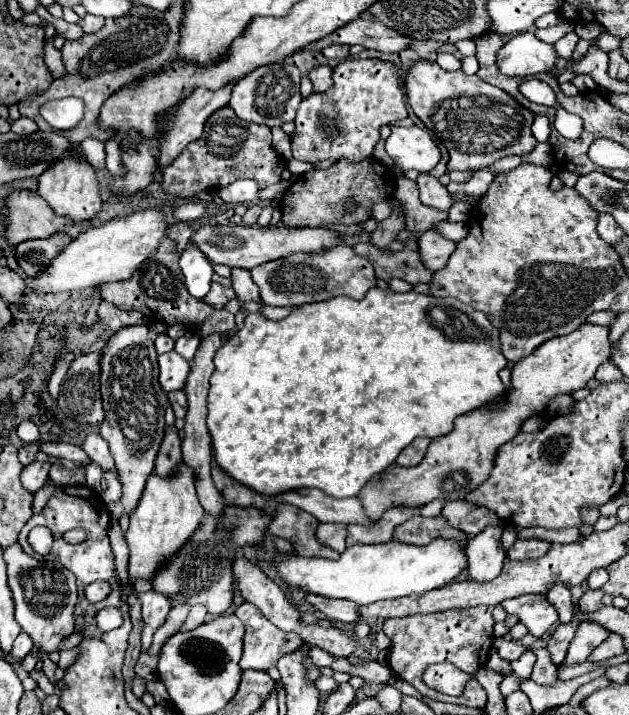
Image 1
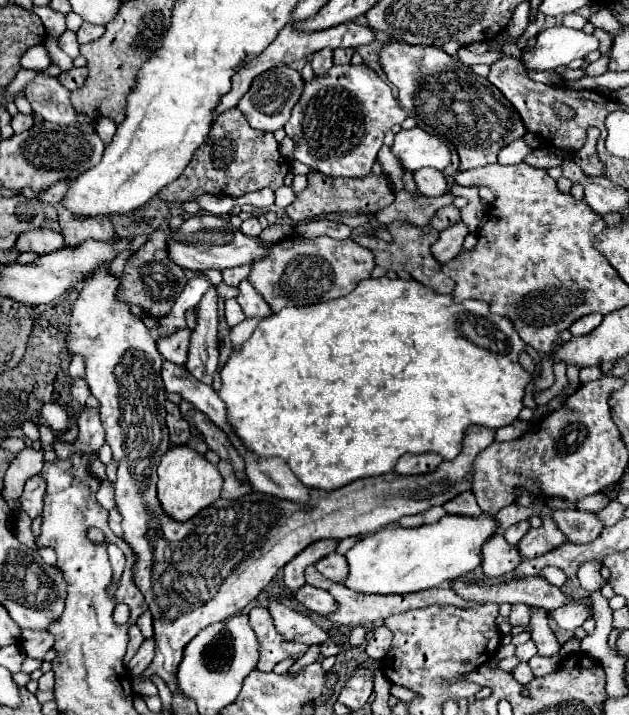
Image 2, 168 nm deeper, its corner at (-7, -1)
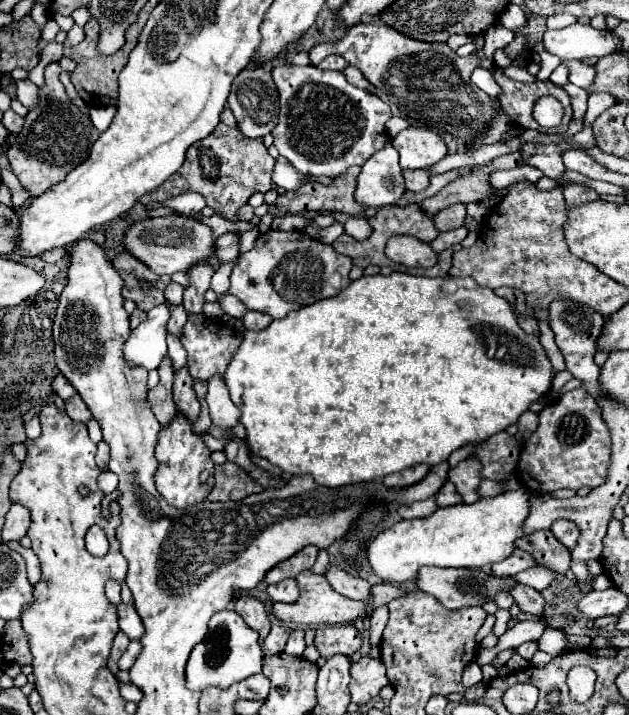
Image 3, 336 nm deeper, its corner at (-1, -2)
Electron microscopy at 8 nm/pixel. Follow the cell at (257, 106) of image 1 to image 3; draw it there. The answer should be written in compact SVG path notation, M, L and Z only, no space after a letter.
M269 65L257 67L257 69L247 67L245 71L241 71L233 79L231 93L227 97L227 107L233 111L235 121L245 137L255 139L255 137L265 137L267 133L271 133L273 127L277 125L277 115L279 115L279 93L271 79L271 67Z

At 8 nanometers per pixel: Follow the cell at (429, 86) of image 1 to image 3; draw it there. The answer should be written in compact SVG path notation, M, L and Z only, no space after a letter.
M359 23L349 27L345 37L319 43L309 51L313 65L319 65L327 55L333 54L340 54L349 65L360 69L363 77L379 91L393 101L399 101L401 113L411 113L411 119L439 133L459 133L461 143L471 141L481 133L495 115L495 101L471 83L471 73L479 67L477 53L459 57L447 43L421 43L383 23Z

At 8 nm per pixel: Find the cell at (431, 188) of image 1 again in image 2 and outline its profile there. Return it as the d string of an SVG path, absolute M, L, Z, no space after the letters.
M421 168L419 172L413 174L413 178L417 182L417 190L423 196L443 196L449 190L447 180L435 168Z

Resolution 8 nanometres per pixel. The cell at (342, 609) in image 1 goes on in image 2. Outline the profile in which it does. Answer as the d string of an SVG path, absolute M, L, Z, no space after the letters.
M305 584L301 590L295 592L295 598L311 612L317 612L323 616L335 612L335 598L327 590Z

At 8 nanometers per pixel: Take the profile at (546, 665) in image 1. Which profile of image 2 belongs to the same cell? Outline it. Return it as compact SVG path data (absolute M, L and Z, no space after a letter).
M533 608L531 610L531 640L535 640L537 644L537 650L541 656L557 656L559 654L559 648L561 644L557 642L553 630L549 628L549 622L547 622L547 612L543 608Z

